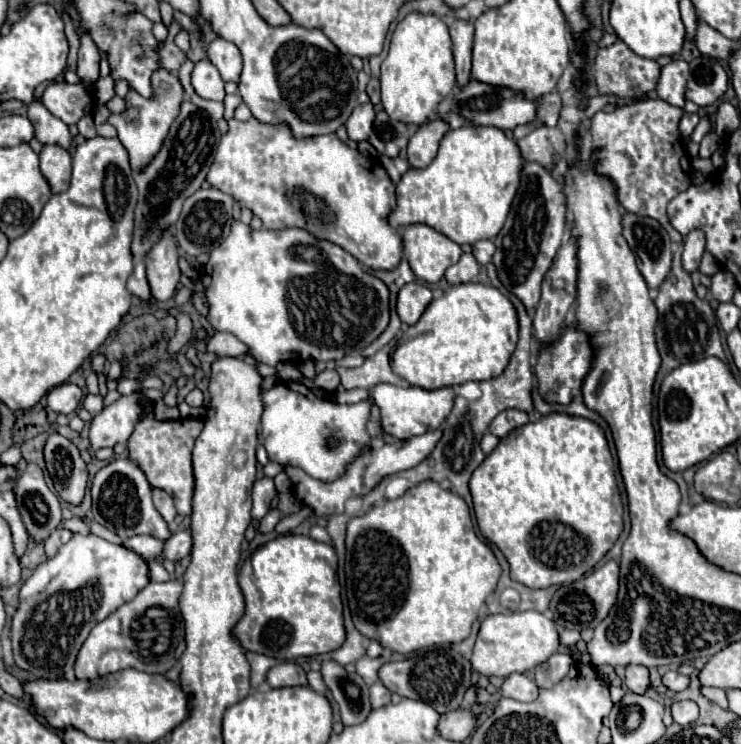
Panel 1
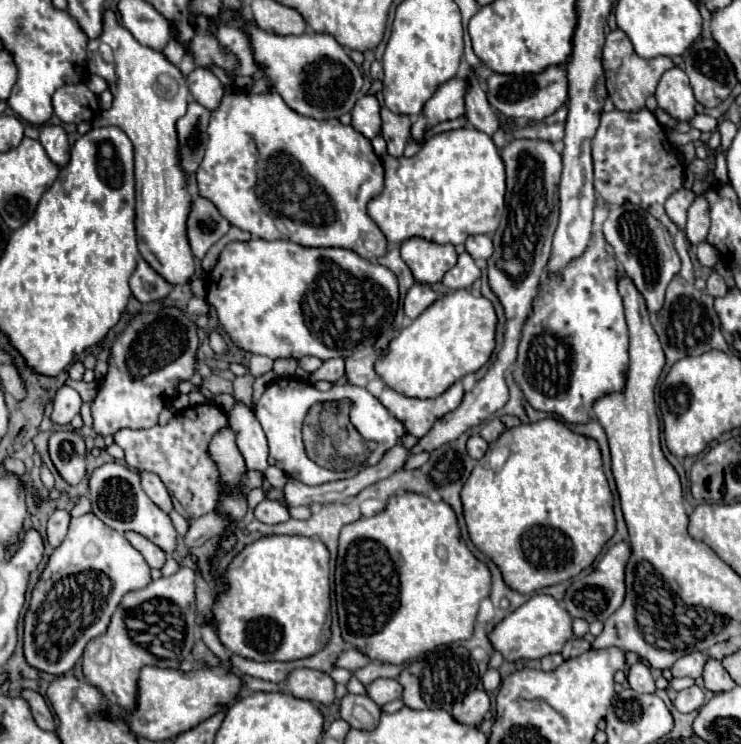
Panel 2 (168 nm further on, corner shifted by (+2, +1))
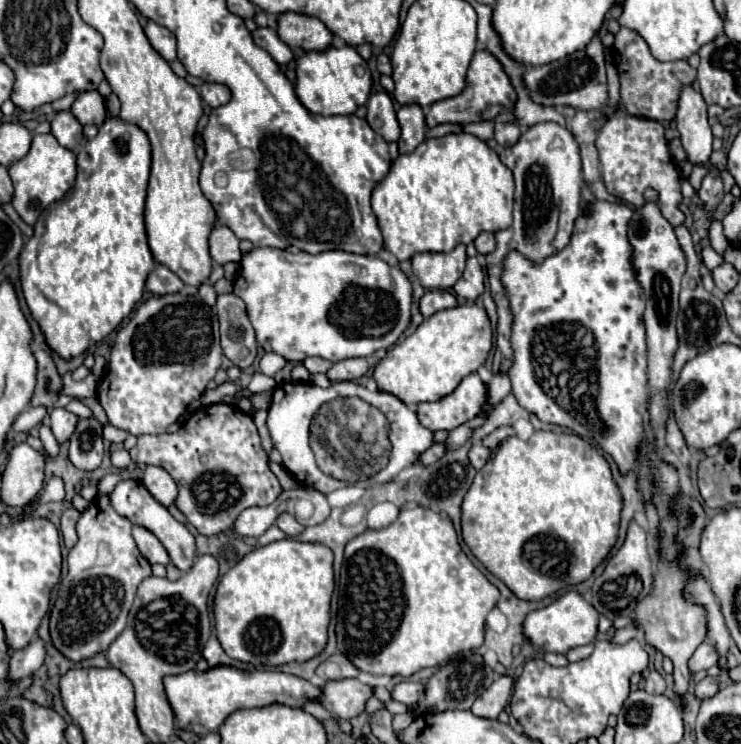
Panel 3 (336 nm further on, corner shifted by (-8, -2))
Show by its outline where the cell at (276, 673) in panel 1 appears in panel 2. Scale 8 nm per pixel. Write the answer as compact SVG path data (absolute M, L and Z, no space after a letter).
M306 668L294 670L286 680L288 692L292 692L296 698L318 702L324 706L334 704L334 700L336 700L334 686L336 686L336 682L326 672L306 670Z

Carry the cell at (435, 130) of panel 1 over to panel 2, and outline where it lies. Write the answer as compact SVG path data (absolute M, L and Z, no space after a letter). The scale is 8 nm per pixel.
M452 78L444 82L434 96L424 104L422 112L414 118L412 124L412 138L420 140L426 130L436 126L444 120L454 120L462 114L466 114L464 108L464 96L470 88L470 82L466 78Z

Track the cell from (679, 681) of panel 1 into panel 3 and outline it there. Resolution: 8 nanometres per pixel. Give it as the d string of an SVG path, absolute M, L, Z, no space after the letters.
M702 643L694 655L690 657L690 663L688 663L688 669L692 673L698 673L698 671L706 671L710 667L714 667L718 663L718 653L716 649L710 645L710 643Z

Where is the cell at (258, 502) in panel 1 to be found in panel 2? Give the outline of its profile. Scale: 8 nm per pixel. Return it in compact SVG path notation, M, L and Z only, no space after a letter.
M262 500L256 508L254 508L254 516L264 522L264 524L280 524L286 522L290 518L288 510L276 502L276 500Z

